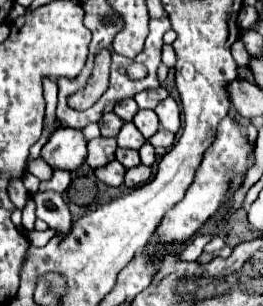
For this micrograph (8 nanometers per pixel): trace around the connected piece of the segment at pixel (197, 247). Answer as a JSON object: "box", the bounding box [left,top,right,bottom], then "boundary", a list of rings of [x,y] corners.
{"box":[180,235,212,261],"boundary":[[[200,235],[200,237],[196,237],[190,245],[184,247],[184,253],[182,253],[180,257],[186,259],[186,261],[196,261],[196,259],[200,257],[200,253],[204,251],[204,245],[206,245],[210,239],[212,239],[212,235]]]}

